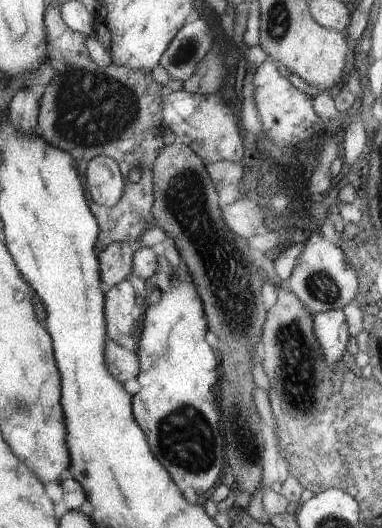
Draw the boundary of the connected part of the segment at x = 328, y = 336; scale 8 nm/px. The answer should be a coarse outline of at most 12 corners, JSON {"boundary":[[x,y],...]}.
{"boundary":[[342,308],[315,314],[323,356],[343,360],[351,334]]}

